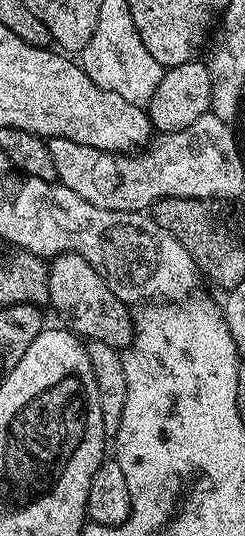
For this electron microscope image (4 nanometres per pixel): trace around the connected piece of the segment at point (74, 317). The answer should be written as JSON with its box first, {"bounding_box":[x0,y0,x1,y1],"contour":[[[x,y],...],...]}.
{"bounding_box":[49,252,133,350],"contour":[[[74,252],[61,253],[49,264],[49,304],[70,331],[87,340],[106,342],[115,349],[123,350],[133,341],[132,313],[117,300],[105,280],[81,255]]]}

